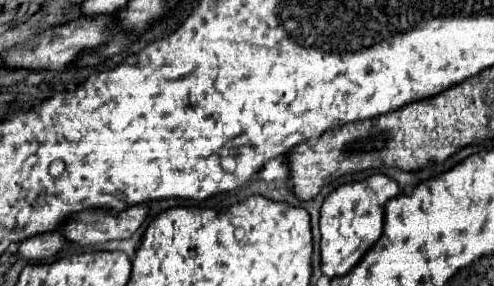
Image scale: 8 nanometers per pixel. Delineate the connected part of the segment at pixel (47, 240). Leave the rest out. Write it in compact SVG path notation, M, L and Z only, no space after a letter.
M60 231L42 233L42 235L34 235L22 241L18 247L18 255L24 259L44 259L44 257L56 255L66 245L68 245L68 239Z

